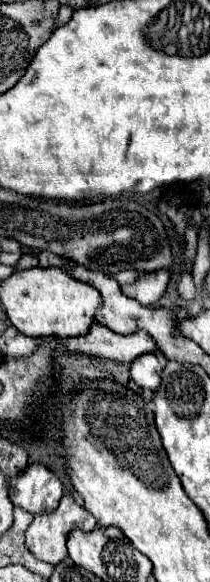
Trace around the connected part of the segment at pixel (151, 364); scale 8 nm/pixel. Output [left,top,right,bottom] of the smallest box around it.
[130,352,164,390]

